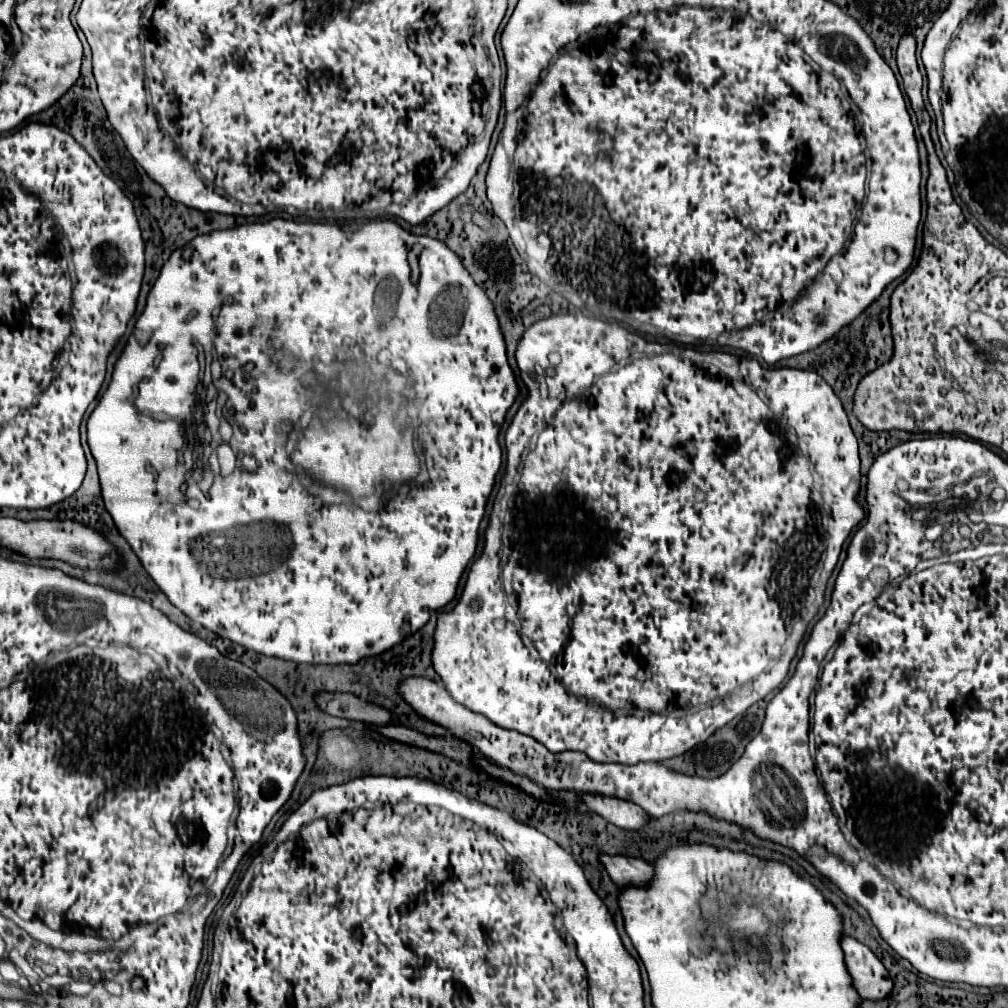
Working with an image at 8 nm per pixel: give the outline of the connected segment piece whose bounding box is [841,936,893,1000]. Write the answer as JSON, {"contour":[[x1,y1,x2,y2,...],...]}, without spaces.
{"contour":[[843,936,841,940,847,970,855,978,855,986,859,994,867,1000,883,1000,893,992,893,980,883,966,883,962,861,942,851,936]]}

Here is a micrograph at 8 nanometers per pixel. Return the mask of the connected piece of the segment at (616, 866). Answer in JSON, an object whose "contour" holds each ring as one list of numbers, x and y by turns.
{"contour":[[599,854,599,862,605,866,609,872,611,880,617,886,627,886,627,884,647,884,651,880,651,866,645,860,623,856,623,854]]}

